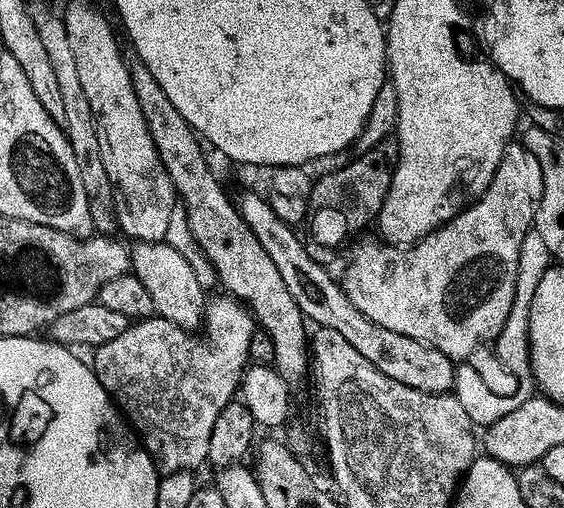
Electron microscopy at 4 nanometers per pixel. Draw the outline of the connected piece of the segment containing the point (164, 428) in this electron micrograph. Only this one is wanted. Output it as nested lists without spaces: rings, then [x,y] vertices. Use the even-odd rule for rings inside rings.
[[[222,296],[223,298],[215,298],[206,303],[205,317],[201,327],[201,335],[190,330],[182,330],[177,324],[173,324],[169,320],[158,316],[147,317],[142,320],[132,321],[126,328],[125,332],[121,332],[121,336],[109,340],[109,344],[101,344],[94,347],[95,362],[93,361],[93,369],[97,380],[105,388],[105,392],[111,398],[111,401],[119,407],[124,419],[129,423],[132,430],[135,431],[140,442],[143,443],[143,449],[146,450],[148,456],[155,462],[155,468],[160,475],[173,473],[181,473],[183,471],[195,472],[199,465],[204,465],[209,456],[209,438],[213,436],[213,426],[217,424],[217,418],[221,416],[221,412],[233,401],[237,391],[240,389],[243,381],[243,372],[249,365],[251,356],[251,341],[257,332],[257,323],[255,315],[251,313],[247,307],[239,301],[238,298],[230,296]]]

